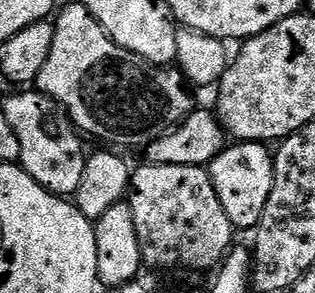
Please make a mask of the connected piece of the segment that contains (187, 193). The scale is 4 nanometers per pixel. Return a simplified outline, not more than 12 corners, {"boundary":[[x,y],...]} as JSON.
{"boundary":[[202,166],[135,167],[142,263],[212,270],[234,228]]}

